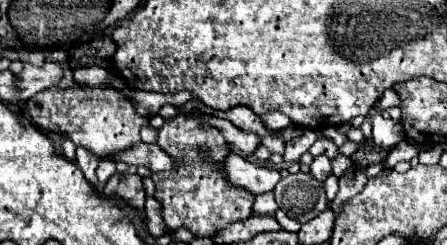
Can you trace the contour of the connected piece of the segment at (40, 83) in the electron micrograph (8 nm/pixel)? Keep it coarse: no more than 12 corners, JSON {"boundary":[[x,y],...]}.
{"boundary":[[59,62],[41,68],[25,64],[19,74],[21,98],[57,86],[63,78]]}

